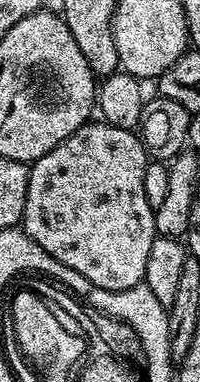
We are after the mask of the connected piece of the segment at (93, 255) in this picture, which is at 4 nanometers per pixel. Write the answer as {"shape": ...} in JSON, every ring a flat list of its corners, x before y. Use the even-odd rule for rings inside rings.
{"shape":[[100,119,80,125,71,136,63,139,63,143,29,165,23,222,25,234,33,237,47,255,59,259,63,267,79,271,79,275,95,287,127,291,127,287,142,284,147,271,147,255,151,255,151,243,158,236,154,209,147,203,143,191,143,175,150,160,145,145,134,130,111,127]]}

